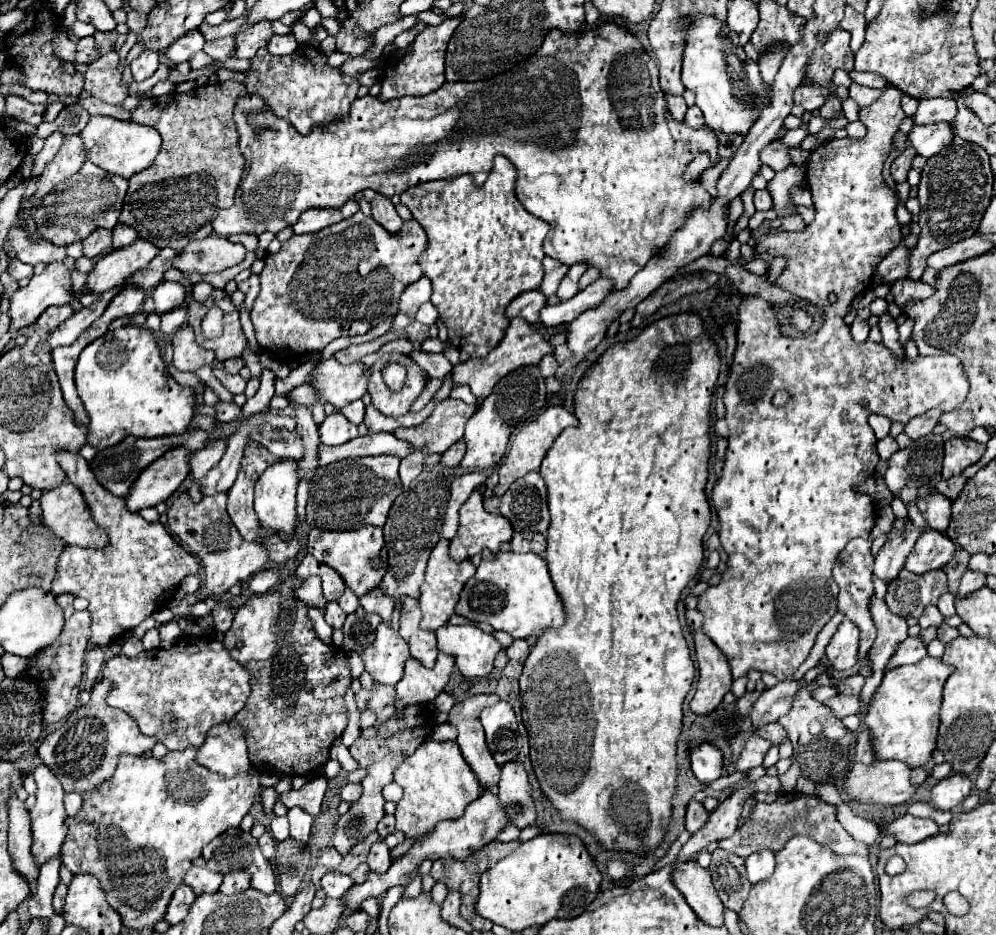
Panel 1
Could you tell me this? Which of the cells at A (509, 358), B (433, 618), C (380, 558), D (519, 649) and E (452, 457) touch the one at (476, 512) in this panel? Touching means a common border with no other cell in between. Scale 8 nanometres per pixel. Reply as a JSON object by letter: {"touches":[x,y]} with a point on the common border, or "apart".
{"A":"apart","B":{"touches":[453,558]},"C":"apart","D":"apart","E":"apart"}

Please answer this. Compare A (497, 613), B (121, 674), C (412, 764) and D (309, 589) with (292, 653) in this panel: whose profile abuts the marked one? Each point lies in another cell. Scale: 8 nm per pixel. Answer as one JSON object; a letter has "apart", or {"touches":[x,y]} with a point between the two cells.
{"A":"apart","B":{"touches":[248,677]},"C":"apart","D":{"touches":[299,598]}}

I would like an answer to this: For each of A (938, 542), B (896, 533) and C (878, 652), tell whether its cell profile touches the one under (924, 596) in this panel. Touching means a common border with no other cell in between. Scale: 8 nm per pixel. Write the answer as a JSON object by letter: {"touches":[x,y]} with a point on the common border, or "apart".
{"A":{"touches":[923,572]},"B":{"touches":[897,576]},"C":{"touches":[891,610]}}

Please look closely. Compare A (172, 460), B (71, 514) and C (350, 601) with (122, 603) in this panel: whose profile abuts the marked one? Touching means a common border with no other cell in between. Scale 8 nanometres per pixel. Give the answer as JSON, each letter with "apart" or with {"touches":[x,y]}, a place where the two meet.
{"A":{"touches":[127,507]},"B":{"touches":[94,520]},"C":"apart"}

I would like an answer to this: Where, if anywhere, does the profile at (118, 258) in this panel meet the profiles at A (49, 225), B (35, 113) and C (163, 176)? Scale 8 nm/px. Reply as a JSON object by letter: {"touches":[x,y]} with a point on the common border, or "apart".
{"A":"apart","B":"apart","C":{"touches":[149,241]}}

